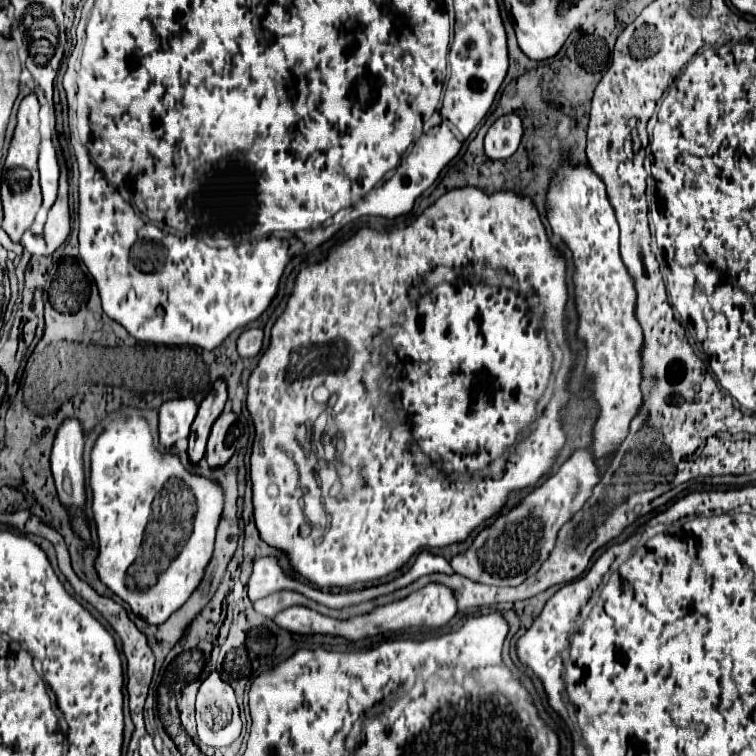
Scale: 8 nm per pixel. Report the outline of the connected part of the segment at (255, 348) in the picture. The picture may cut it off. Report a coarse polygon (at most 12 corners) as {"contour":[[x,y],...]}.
{"contour":[[251,328],[237,338],[241,358],[253,358],[263,344],[263,330]]}

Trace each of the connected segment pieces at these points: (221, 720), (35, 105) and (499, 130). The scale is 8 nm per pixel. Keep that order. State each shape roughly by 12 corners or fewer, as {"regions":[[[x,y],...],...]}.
{"regions":[[[217,672],[199,686],[201,744],[223,748],[241,734],[235,692]],[[21,100],[1,176],[13,242],[41,208],[39,102]],[[517,114],[501,116],[485,136],[485,154],[509,158],[521,142]]]}

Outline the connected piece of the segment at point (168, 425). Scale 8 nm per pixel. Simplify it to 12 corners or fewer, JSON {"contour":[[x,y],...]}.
{"contour":[[191,398],[159,408],[159,442],[173,448],[187,438],[197,404]]}

